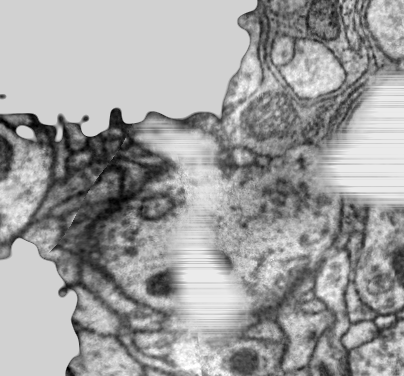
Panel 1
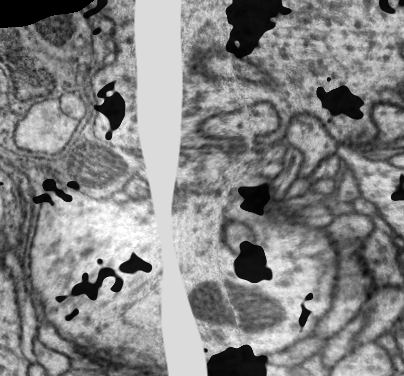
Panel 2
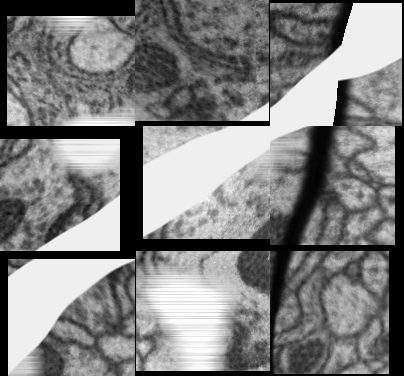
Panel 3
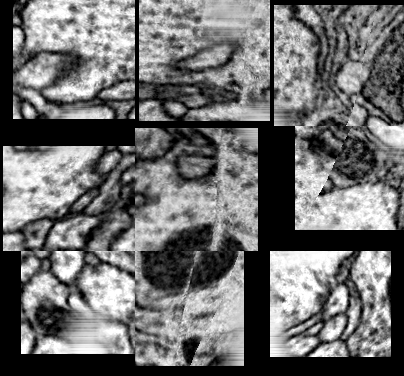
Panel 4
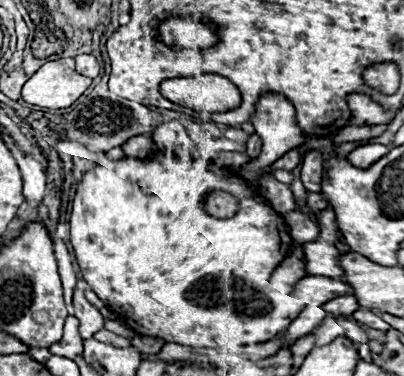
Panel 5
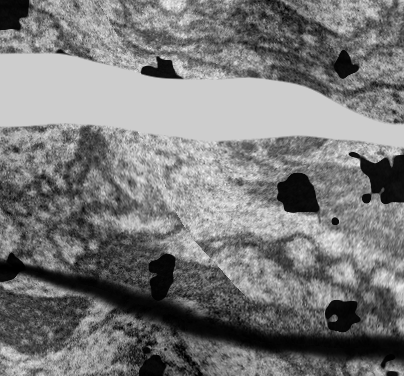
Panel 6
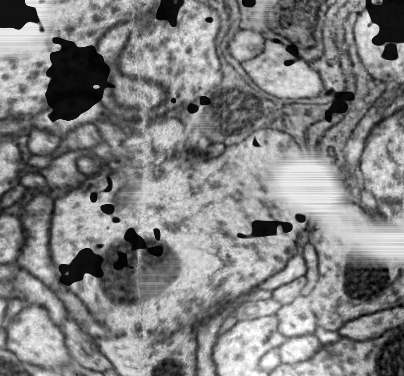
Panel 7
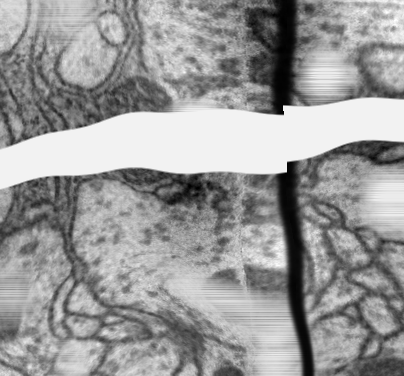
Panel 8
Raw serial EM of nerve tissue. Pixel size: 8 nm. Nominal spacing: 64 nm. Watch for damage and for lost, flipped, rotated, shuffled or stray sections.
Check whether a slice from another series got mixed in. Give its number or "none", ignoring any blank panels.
6

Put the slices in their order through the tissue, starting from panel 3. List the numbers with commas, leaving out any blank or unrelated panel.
3, 4, 8, 7, 2, 5, 1

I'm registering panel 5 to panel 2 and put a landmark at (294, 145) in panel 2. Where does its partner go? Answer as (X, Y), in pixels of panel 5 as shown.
(255, 128)

